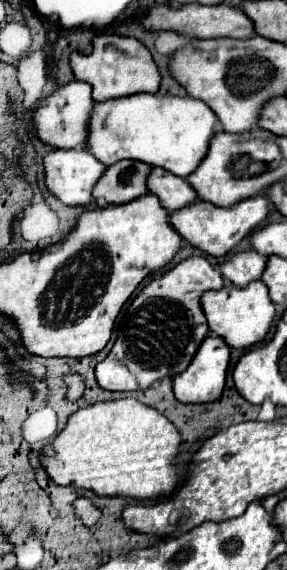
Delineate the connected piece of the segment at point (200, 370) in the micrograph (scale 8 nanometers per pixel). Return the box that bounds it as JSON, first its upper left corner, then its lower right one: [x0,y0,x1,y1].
[173,335,229,403]

